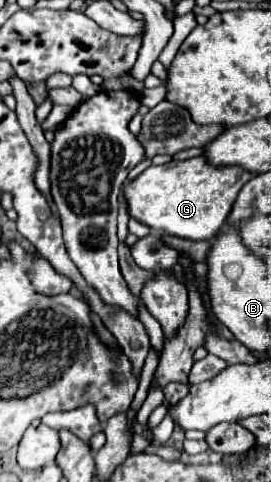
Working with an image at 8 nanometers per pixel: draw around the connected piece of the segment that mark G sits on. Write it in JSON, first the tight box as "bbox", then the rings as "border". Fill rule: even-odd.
{"bbox":[123,156,253,240],"border":[[[203,156],[171,160],[163,166],[149,166],[135,180],[123,186],[123,198],[129,216],[151,230],[189,240],[211,240],[223,228],[241,186],[249,182],[249,178],[253,178],[253,174],[247,170],[243,172],[239,166],[215,168],[207,164]]]}

